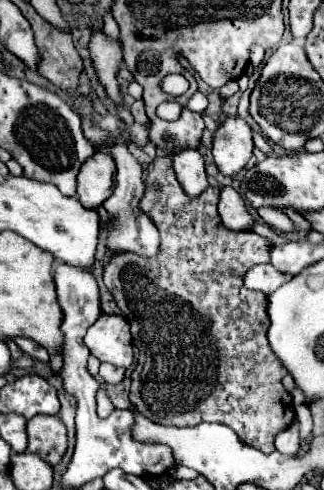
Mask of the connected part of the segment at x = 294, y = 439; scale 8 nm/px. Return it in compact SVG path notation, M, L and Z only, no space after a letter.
M299 425L295 427L289 427L287 431L281 431L275 439L275 449L279 453L285 453L285 455L295 455L299 453L299 443L301 443L301 437L299 437Z

